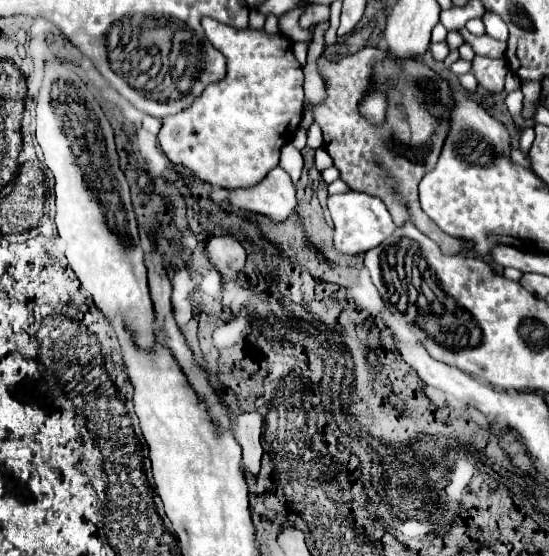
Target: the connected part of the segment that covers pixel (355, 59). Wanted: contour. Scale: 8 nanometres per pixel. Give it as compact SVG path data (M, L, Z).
M363 48L337 62L321 56L317 60L317 70L325 82L327 98L321 104L309 106L309 110L323 130L325 150L333 158L333 166L341 172L341 180L349 188L379 196L389 208L389 214L397 226L411 218L423 234L437 242L443 254L457 254L461 246L459 240L437 228L437 224L425 216L417 198L417 184L435 166L449 132L449 82L421 64L421 60L407 62L397 78L397 88L389 98L385 124L381 128L373 128L359 116L357 104L369 88L371 66L381 58L385 58L385 52L379 48Z

